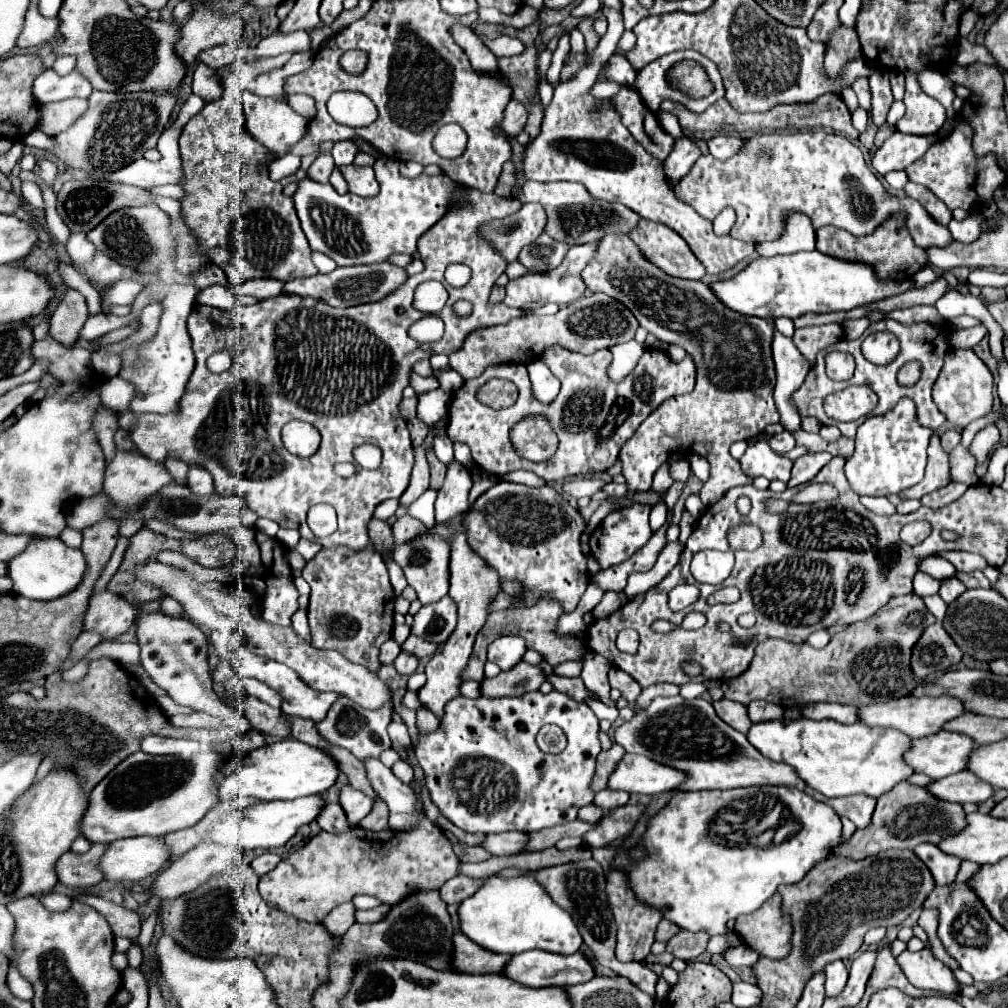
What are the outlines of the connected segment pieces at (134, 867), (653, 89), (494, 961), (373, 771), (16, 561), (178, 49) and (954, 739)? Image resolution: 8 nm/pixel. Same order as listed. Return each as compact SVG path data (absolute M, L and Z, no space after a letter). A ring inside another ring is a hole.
M123 838L111 842L97 868L109 882L139 882L157 874L171 860L161 838ZM147 874L147 876L137 876Z
M687 49L667 54L667 56L663 56L663 58L650 62L638 72L637 80L635 80L633 88L637 88L638 94L641 94L641 96L645 98L647 106L649 106L653 112L657 112L657 110L659 110L659 104L661 104L665 98L671 98L671 100L677 100L677 102L681 102L683 106L687 106L691 112L697 112L697 114L699 114L699 112L707 110L713 102L717 102L717 100L721 100L721 98L725 96L725 88L723 88L723 82L721 82L721 76L719 76L717 66L715 66L709 58L703 58L699 52ZM684 59L693 59L697 62L697 64L701 64L701 66L705 68L705 72L707 72L709 80L713 82L713 92L711 92L709 96L705 96L705 98L701 98L701 100L695 100L695 98L691 98L691 96L687 96L687 94L683 94L681 90L671 86L669 80L667 80L667 73L676 62Z
M455 932L453 936L453 960L451 968L455 972L465 974L495 974L501 972L507 964L509 954L489 954L487 950L481 950L475 942L469 942L461 932Z
M365 758L363 766L373 790L389 806L389 826L393 830L415 826L421 816L417 816L415 812L415 796L409 784L403 784L399 778L395 778L393 772L385 764L381 764L379 758Z
M37 536L31 538L29 546L7 562L7 574L13 580L13 592L31 600L51 600L73 590L85 572L85 558L81 550L65 546L59 538Z
M205 6L193 10L189 20L179 28L179 40L175 42L175 54L185 66L197 60L197 54L233 40L243 34L243 20L239 16L221 16Z
M945 730L911 742L911 748L903 754L905 764L909 764L913 772L927 774L933 780L965 770L969 750L975 746L969 736Z

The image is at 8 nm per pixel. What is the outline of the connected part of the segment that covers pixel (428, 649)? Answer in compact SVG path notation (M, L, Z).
M409 636L409 638L401 644L401 650L403 650L403 652L409 652L409 654L413 654L413 656L417 656L417 658L421 660L421 658L425 658L425 656L435 654L437 646L425 642L425 640L421 640L421 638L411 638L411 636Z

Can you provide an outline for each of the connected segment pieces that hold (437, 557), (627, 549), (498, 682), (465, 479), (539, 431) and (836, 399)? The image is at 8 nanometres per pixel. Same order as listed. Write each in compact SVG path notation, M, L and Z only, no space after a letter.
M427 532L421 542L409 542L409 546L397 546L393 552L395 562L401 566L407 582L415 588L421 604L433 604L449 592L449 546L433 532Z
M635 502L635 504L627 506L627 508L621 508L617 512L609 514L601 522L601 526L595 530L595 534L591 534L591 538L589 538L591 554L599 562L601 570L607 570L607 568L611 568L615 564L621 564L625 558L633 556L641 546L645 546L645 542L653 536L653 530L649 528L649 512L651 512L649 504Z
M527 662L515 664L511 670L497 674L495 678L481 680L481 696L487 698L505 698L505 696L523 696L527 692L539 690L545 682L543 670Z
M457 460L449 462L445 482L435 500L437 524L453 522L469 508L469 490L471 490L471 474L467 466L463 466Z
M525 418L513 428L513 444L521 456L541 462L557 450L557 436L545 418Z
M849 386L825 398L825 412L833 420L853 422L867 416L877 406L877 394L867 386Z

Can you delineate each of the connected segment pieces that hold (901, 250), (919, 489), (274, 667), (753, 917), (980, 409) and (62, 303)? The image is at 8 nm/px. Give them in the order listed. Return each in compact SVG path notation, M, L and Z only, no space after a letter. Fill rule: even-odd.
M897 216L897 218L901 218L901 222L891 218L891 222L881 224L873 234L861 236L861 238L853 236L847 230L841 230L837 226L821 226L815 230L817 246L819 246L817 250L821 254L827 254L827 256L833 256L839 260L847 260L847 262L865 262L873 268L873 272L879 280L911 278L915 272L919 272L927 264L927 258L925 258L923 248L919 248L913 242L913 238L909 236L909 232L903 224L903 216Z
M933 434L931 442L929 442L929 460L927 460L927 468L925 468L925 478L919 484L915 484L913 488L903 490L899 496L901 496L901 500L905 500L905 498L921 498L925 494L931 494L931 492L947 486L949 482L951 482L949 454L945 454L941 450L939 434Z
M241 650L239 654L235 654L231 658L231 664L237 670L237 674L261 680L269 688L279 692L281 698L283 698L281 710L289 716L299 716L299 718L305 718L305 720L311 720L311 722L317 724L327 716L331 704L337 700L337 694L321 694L321 692L311 690L309 686L305 686L305 682L301 682L301 678L297 678L297 674L293 670L289 670L289 666L281 666L279 662L271 662L269 658L257 658L255 654L249 654L247 650Z
M773 894L761 910L739 918L735 934L741 942L767 958L787 958L791 952L791 918L781 910L781 896Z
M971 348L965 350L949 350L945 356L945 366L933 384L933 402L939 412L945 414L947 422L957 428L965 428L969 422L985 416L993 408L993 376L989 368Z
M67 288L51 316L49 334L55 340L59 340L65 348L71 348L77 342L79 330L83 328L87 318L89 318L89 314L85 308L83 294L79 294L73 288Z

